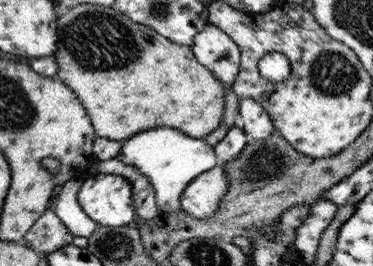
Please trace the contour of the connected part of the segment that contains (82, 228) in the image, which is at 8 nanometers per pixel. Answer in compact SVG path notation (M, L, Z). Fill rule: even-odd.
M79 178L67 180L62 185L62 190L54 198L52 208L74 237L88 238L100 225L82 210L78 202L77 194L83 182L84 180Z

